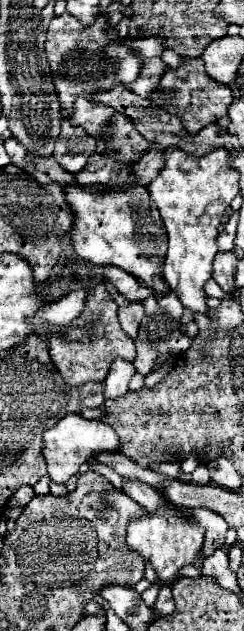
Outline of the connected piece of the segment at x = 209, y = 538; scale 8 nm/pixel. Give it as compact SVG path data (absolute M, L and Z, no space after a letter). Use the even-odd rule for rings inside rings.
M193 509L193 517L197 519L197 523L201 523L201 527L205 529L205 543L203 543L203 557L211 555L211 551L215 551L217 547L223 545L225 541L225 531L227 531L227 523L221 515L217 515L211 509Z

